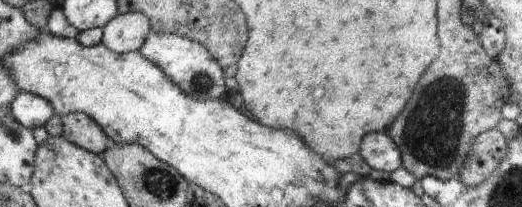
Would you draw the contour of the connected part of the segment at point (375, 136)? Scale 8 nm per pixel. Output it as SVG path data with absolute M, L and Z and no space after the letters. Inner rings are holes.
M371 132L371 136L363 140L363 148L358 152L371 169L391 173L401 166L401 154L397 145L383 132Z

